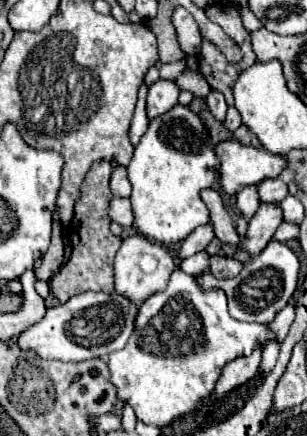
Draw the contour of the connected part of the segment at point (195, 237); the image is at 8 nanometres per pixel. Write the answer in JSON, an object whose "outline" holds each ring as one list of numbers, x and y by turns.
{"outline":[[210,224,196,228,196,232,192,232,192,234,182,242,182,246,180,246,180,250,178,250,178,258,184,260,184,258,188,258,188,256,194,256,196,252,202,252,202,250,210,244,212,238,214,238,214,232,212,232,212,226,210,226]]}

